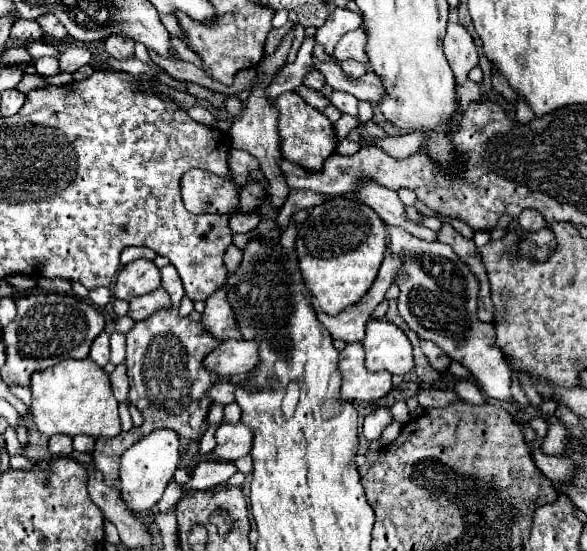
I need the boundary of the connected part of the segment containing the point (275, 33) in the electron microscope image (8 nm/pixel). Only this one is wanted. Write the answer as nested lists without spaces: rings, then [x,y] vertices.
[[[273,28],[269,32],[265,42],[265,55],[273,54],[281,42],[281,38],[287,34],[287,28]]]

